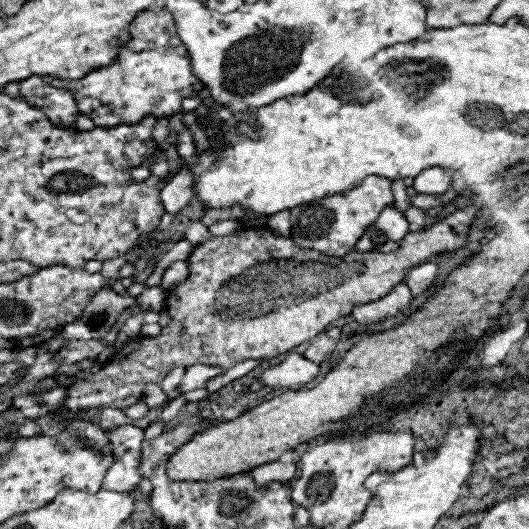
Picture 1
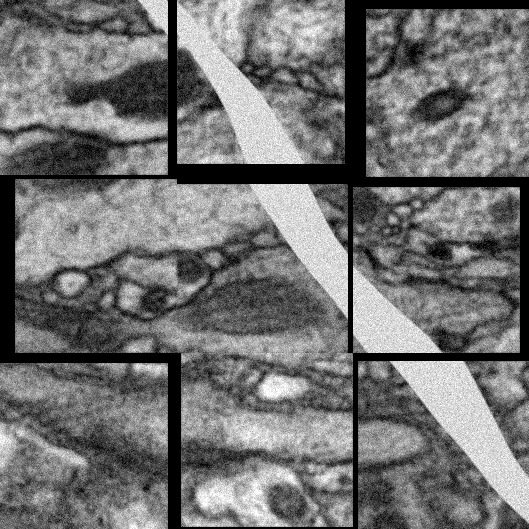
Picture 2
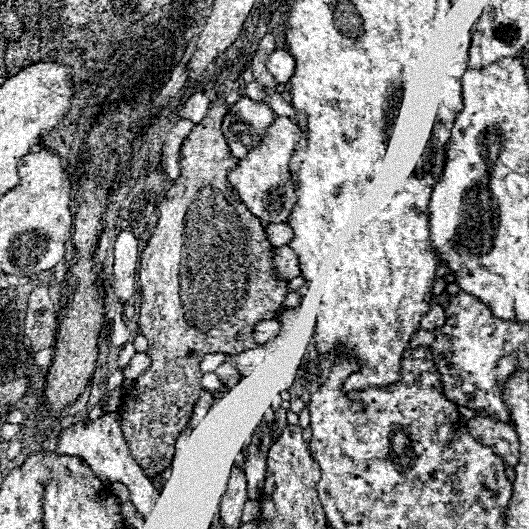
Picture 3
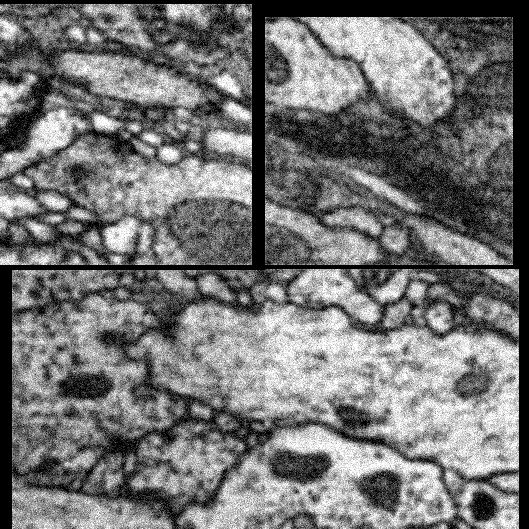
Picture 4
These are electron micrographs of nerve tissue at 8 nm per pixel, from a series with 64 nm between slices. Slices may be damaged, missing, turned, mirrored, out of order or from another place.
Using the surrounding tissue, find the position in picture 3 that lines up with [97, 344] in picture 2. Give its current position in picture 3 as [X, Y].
[212, 70]

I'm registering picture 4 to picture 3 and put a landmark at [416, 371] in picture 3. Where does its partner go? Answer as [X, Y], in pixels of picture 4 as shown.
[170, 405]

